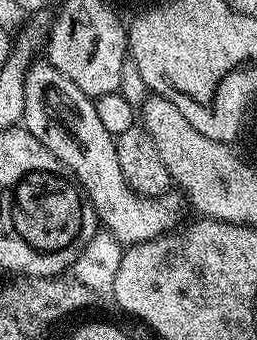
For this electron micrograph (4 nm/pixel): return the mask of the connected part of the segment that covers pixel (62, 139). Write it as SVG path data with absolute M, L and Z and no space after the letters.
M32 62L27 71L22 126L33 133L33 137L53 153L53 157L62 161L79 184L86 202L93 205L100 224L113 233L119 243L144 243L180 226L179 218L183 215L183 207L185 209L183 195L164 193L158 197L137 197L125 181L121 165L117 165L115 140L109 129L101 125L92 96L81 93L65 73L49 62Z

